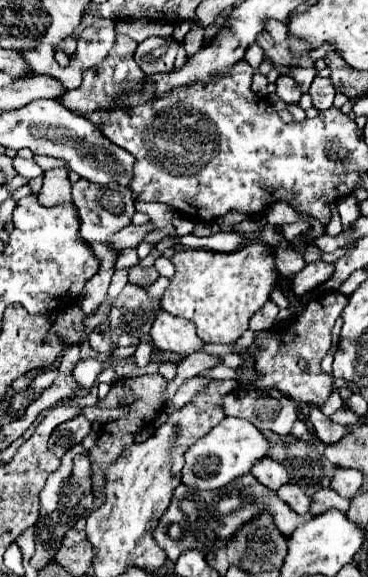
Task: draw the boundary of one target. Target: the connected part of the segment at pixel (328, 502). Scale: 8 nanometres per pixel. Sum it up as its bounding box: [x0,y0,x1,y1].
[310,490,350,516]

